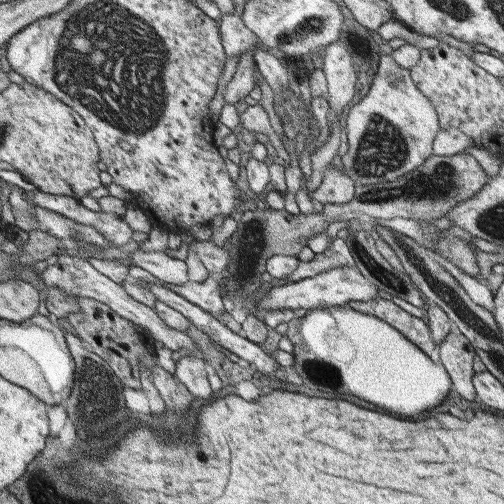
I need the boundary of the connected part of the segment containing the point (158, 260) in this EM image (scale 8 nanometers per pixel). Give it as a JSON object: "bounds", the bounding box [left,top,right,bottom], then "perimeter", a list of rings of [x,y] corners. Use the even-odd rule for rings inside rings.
{"bounds":[130,249,189,285],"perimeter":[[[137,249],[130,256],[130,262],[151,272],[159,280],[174,285],[185,285],[189,280],[187,264],[183,260],[167,256],[167,251],[150,251]]]}

